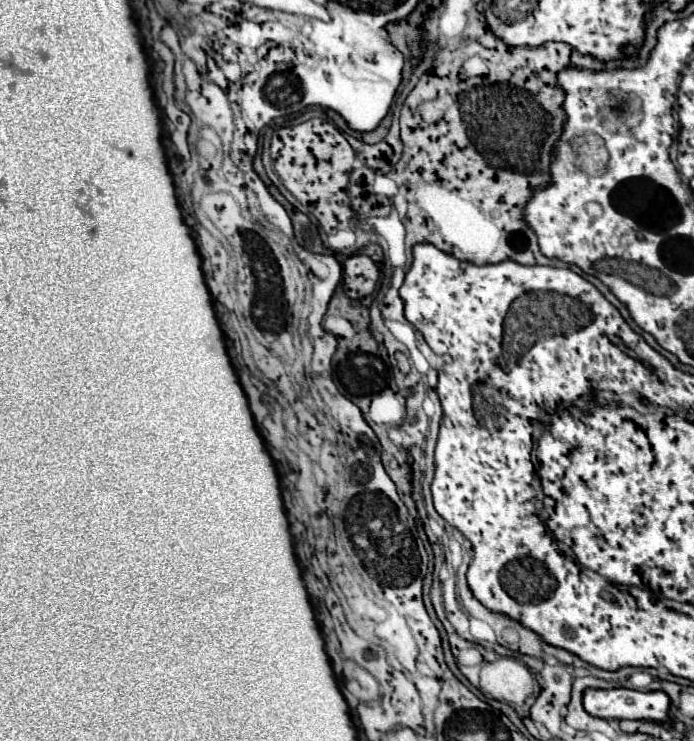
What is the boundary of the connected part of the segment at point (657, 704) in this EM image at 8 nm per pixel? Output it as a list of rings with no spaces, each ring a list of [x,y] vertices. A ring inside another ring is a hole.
[[[627,688],[587,690],[583,706],[591,716],[611,720],[649,720],[657,724],[671,722],[669,696],[665,692],[639,692]]]

